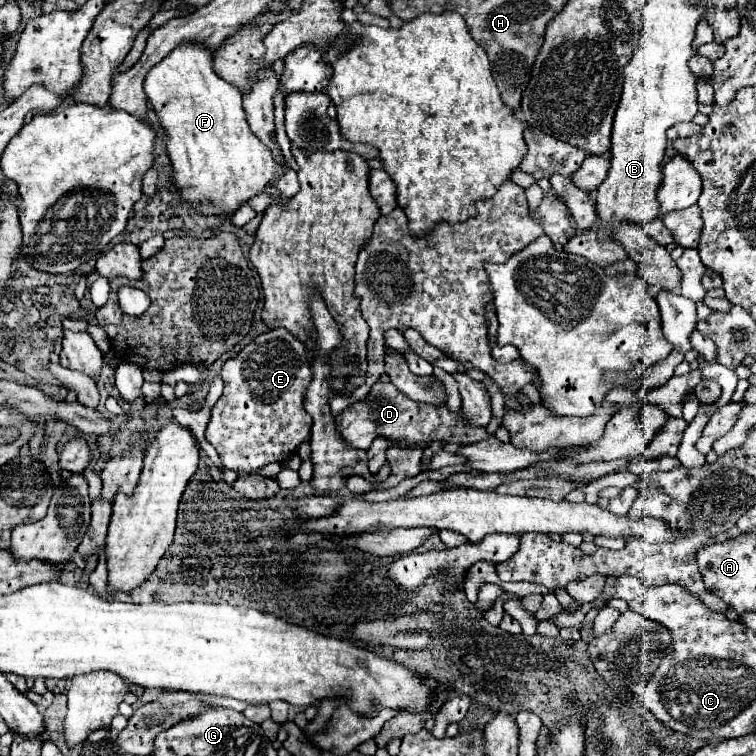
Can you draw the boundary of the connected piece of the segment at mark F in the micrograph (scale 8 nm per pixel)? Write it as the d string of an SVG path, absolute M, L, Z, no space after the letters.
M185 40L145 76L145 94L155 106L159 122L167 134L167 154L173 164L173 182L181 190L181 196L203 216L233 212L251 196L261 192L279 196L273 184L283 174L283 164L275 162L265 142L261 142L253 130L249 130L249 122L241 104L241 90L219 78L213 70L213 54L215 52L201 42Z

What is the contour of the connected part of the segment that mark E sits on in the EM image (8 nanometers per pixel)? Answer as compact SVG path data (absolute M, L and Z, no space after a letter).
M275 328L257 336L235 358L223 364L221 378L225 382L225 390L211 410L205 438L217 450L223 468L233 468L237 472L255 472L269 462L285 462L297 452L299 444L309 438L311 418L303 408L303 396L311 382L309 352L305 344L301 344L299 338L289 334L285 328Z

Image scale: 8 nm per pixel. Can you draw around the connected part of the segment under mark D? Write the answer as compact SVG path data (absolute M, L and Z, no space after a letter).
M375 382L371 392L363 402L353 404L337 416L337 428L353 448L367 450L377 436L387 436L391 440L409 440L415 444L431 444L435 440L457 442L457 444L473 444L487 436L485 428L473 428L467 424L463 414L453 414L447 406L431 406L413 402L409 396L401 394L391 382Z

